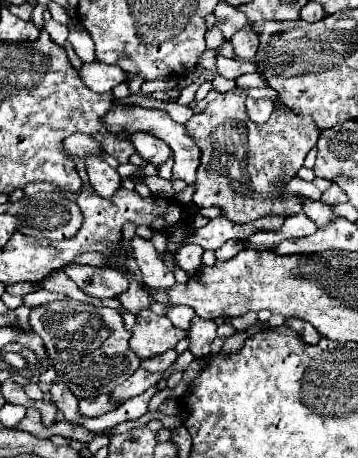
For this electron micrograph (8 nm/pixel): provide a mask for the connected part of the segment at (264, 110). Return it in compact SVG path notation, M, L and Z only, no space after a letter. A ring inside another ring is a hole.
M254 98L246 100L246 112L250 114L250 120L256 124L264 124L270 118L272 110L274 104L270 100L254 100Z

